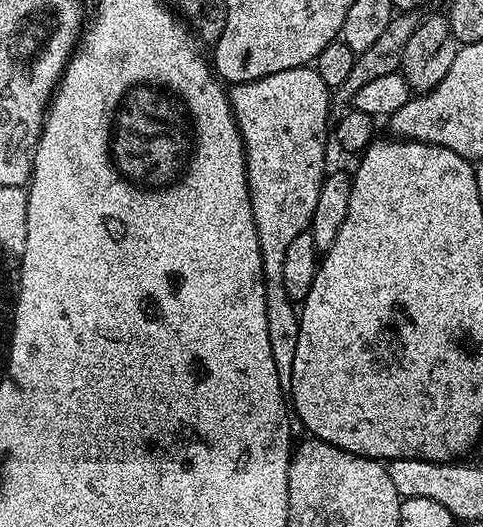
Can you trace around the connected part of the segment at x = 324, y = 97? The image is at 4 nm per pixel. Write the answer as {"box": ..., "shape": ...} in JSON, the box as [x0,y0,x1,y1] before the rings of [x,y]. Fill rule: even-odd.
{"box":[227,65,331,393],"shape":[[[306,65],[295,69],[283,69],[283,73],[259,77],[259,81],[232,84],[227,94],[233,110],[233,120],[241,134],[241,144],[245,147],[245,176],[249,182],[251,209],[263,257],[267,297],[267,341],[271,341],[271,357],[275,357],[279,389],[288,393],[291,389],[291,372],[295,369],[295,349],[299,346],[299,311],[294,300],[287,297],[287,289],[283,289],[283,256],[287,254],[287,245],[291,245],[291,241],[299,237],[299,233],[310,230],[321,183],[327,174],[325,146],[331,143],[331,89],[325,84],[323,77],[319,77],[316,66]]]}

